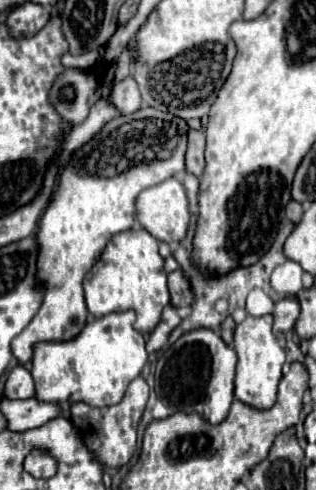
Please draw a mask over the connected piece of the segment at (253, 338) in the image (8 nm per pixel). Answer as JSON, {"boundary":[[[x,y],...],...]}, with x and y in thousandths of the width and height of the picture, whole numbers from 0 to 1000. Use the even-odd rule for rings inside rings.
{"boundary":[[[782,645],[763,661],[744,669],[744,718],[750,718],[750,763],[744,763],[744,816],[845,837],[870,824],[877,808],[877,784],[889,776],[889,751],[902,743],[902,714],[877,702],[864,678],[858,678],[864,645],[826,645],[794,649]]]}

